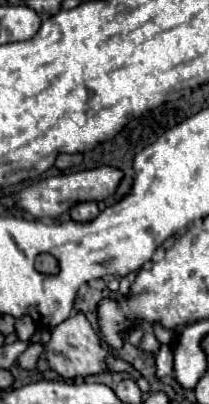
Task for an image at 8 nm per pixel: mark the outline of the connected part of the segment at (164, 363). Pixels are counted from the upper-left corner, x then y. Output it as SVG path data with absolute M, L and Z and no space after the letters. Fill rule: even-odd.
M161 345L157 357L155 357L155 377L163 379L173 373L173 363L171 363L171 345Z

